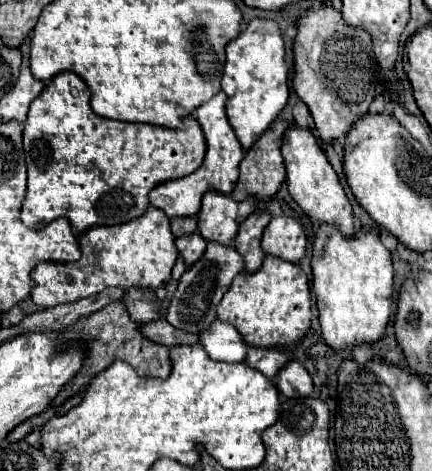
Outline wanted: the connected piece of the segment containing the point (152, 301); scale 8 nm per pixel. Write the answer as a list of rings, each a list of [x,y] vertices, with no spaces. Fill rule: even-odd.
[[[130,289],[120,301],[126,303],[126,309],[130,311],[130,319],[134,319],[136,323],[148,323],[158,319],[158,303],[152,289],[146,291]]]

